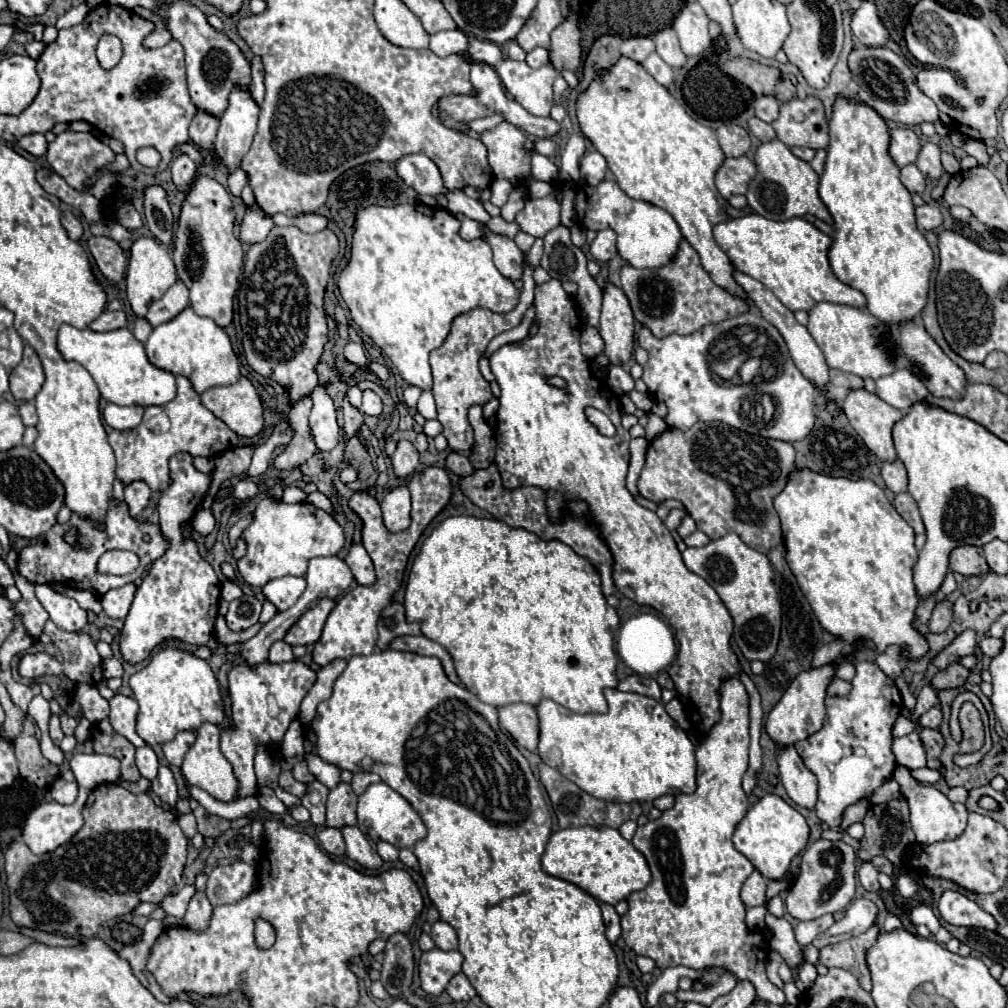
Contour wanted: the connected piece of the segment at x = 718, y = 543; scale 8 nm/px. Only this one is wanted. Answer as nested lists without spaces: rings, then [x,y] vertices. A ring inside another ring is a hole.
[[[727,534],[719,540],[711,540],[703,548],[687,548],[683,560],[691,572],[707,580],[729,610],[733,618],[733,640],[741,654],[749,662],[771,660],[780,639],[782,604],[769,558],[743,544],[737,534]]]

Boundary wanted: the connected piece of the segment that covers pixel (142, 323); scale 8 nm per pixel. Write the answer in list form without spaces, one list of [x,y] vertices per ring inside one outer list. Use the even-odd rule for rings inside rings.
[[[137,318],[135,320],[135,328],[133,328],[133,336],[139,340],[139,342],[145,342],[147,338],[149,338],[149,334],[151,334],[151,326],[149,326],[149,322],[145,320],[145,318]]]

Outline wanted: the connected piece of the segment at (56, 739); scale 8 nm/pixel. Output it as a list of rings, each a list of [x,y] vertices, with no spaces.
[[[53,714],[51,716],[51,722],[49,722],[49,736],[51,736],[51,740],[53,740],[53,744],[55,746],[59,746],[59,742],[63,740],[63,730],[61,730],[61,726],[59,726],[59,718]]]

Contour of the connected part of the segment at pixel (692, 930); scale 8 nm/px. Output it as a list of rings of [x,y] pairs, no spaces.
[[[731,676],[727,680],[723,680],[721,688],[721,720],[707,732],[707,736],[700,742],[696,748],[695,758],[697,763],[697,790],[693,794],[677,794],[675,796],[675,804],[673,808],[669,810],[663,810],[661,818],[653,820],[653,822],[647,822],[645,826],[639,826],[635,836],[633,836],[633,846],[645,856],[649,868],[651,868],[651,882],[647,884],[647,888],[643,888],[641,892],[633,892],[627,902],[629,902],[629,912],[621,918],[621,926],[623,926],[623,938],[627,942],[627,946],[635,952],[635,954],[641,954],[641,956],[649,956],[657,962],[657,966],[663,970],[663,968],[669,968],[669,966],[689,966],[689,968],[695,968],[695,970],[701,970],[701,968],[711,968],[711,966],[721,966],[733,974],[737,974],[739,980],[751,980],[755,984],[755,990],[757,990],[757,998],[761,998],[763,1002],[773,1002],[773,1004],[783,1004],[785,1002],[785,994],[781,988],[777,988],[773,982],[769,982],[769,978],[765,976],[765,958],[769,954],[769,944],[765,942],[763,934],[761,932],[749,932],[747,926],[745,926],[745,904],[741,902],[739,898],[739,890],[743,886],[743,882],[751,876],[751,872],[755,870],[753,864],[741,854],[735,850],[733,842],[731,842],[731,836],[735,832],[735,826],[741,822],[741,818],[745,816],[747,808],[749,808],[749,800],[747,800],[747,794],[743,792],[741,788],[741,778],[747,770],[747,748],[749,748],[749,696],[747,696],[747,690],[745,686],[741,684],[741,680],[737,676]]]

